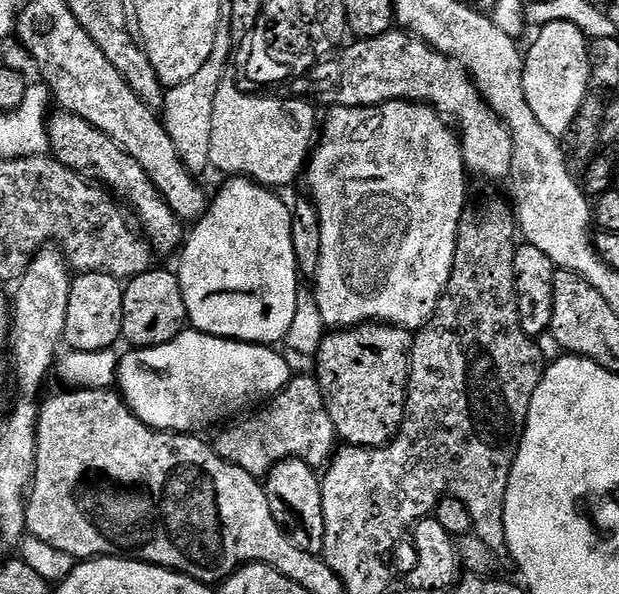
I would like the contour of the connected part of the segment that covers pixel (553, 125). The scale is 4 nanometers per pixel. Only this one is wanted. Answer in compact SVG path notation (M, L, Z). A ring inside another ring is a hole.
M564 21L550 22L539 28L536 35L534 46L524 53L524 95L532 115L540 119L540 127L561 139L572 127L572 119L576 119L592 89L588 38L572 23Z

